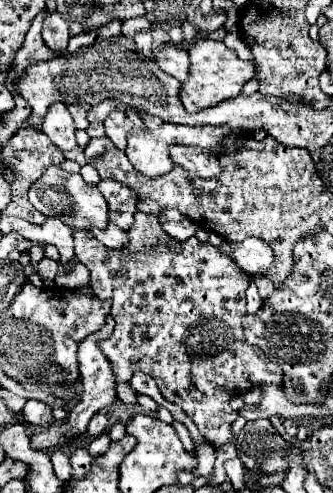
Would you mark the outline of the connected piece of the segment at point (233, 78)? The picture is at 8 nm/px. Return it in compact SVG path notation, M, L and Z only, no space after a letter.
M199 38L189 48L189 58L191 58L189 78L181 84L181 92L179 92L179 98L187 112L199 112L199 110L217 106L223 100L235 98L237 94L241 94L243 84L255 74L255 68L251 62L241 60L223 42L213 42L207 38Z

